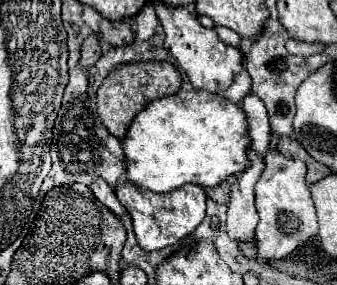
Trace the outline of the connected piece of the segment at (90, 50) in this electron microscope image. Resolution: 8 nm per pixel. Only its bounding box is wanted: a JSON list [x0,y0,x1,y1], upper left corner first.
[81,34,101,68]

